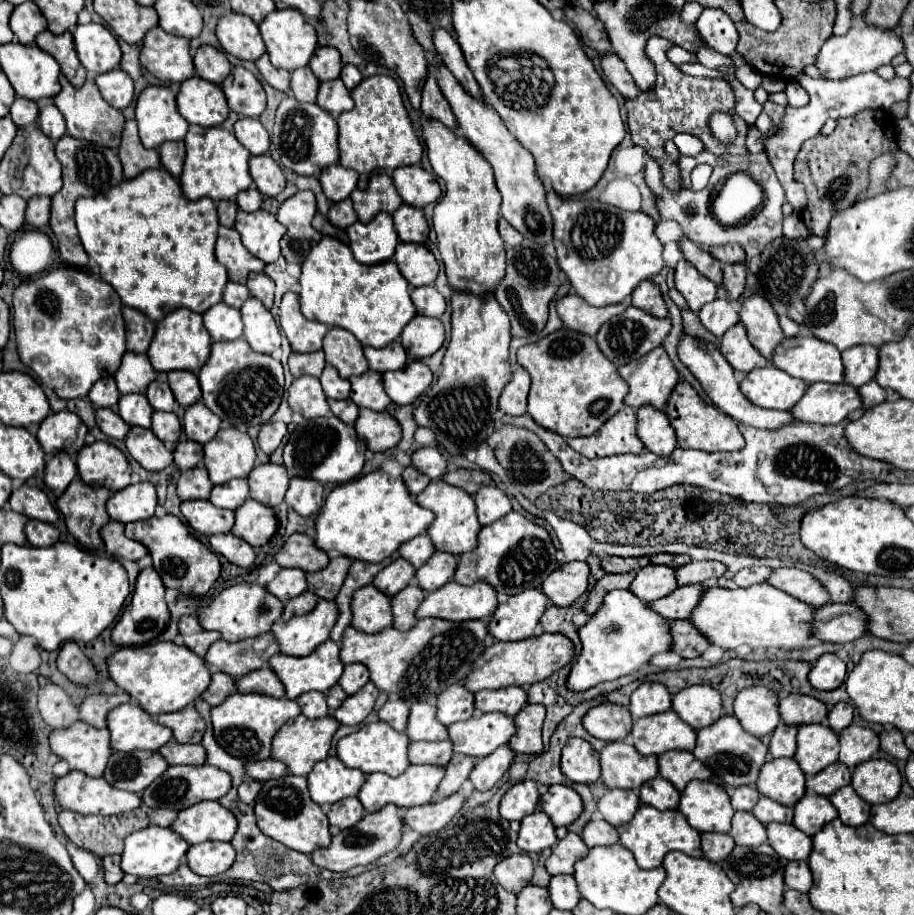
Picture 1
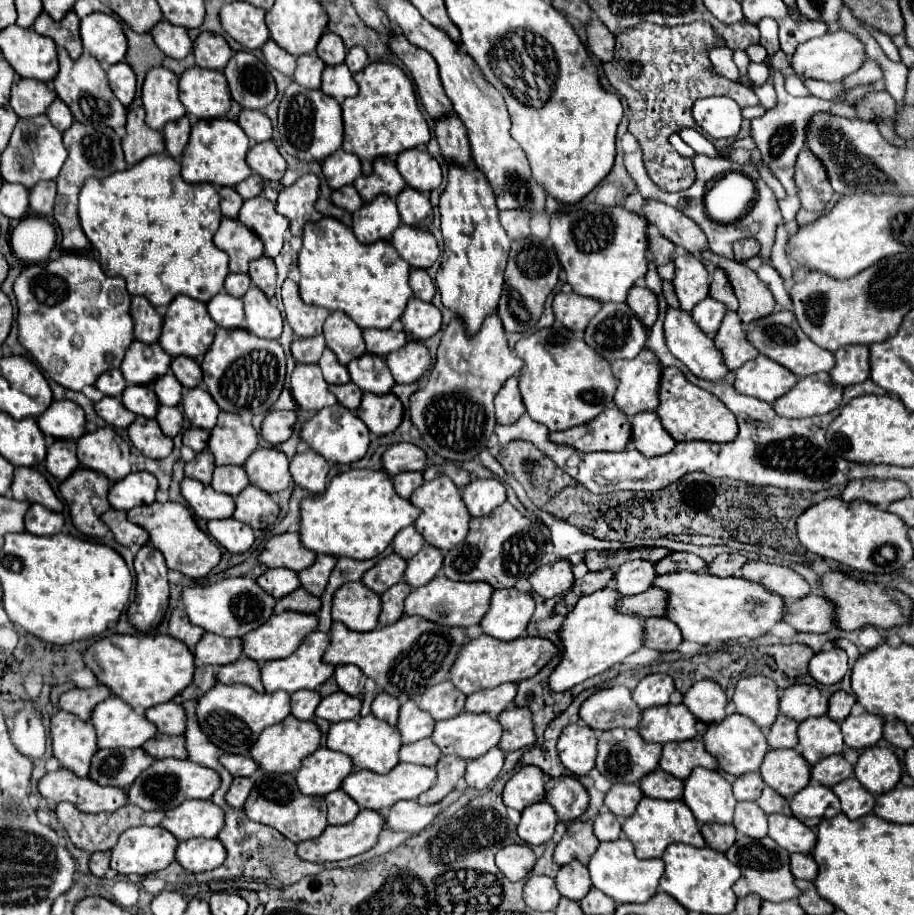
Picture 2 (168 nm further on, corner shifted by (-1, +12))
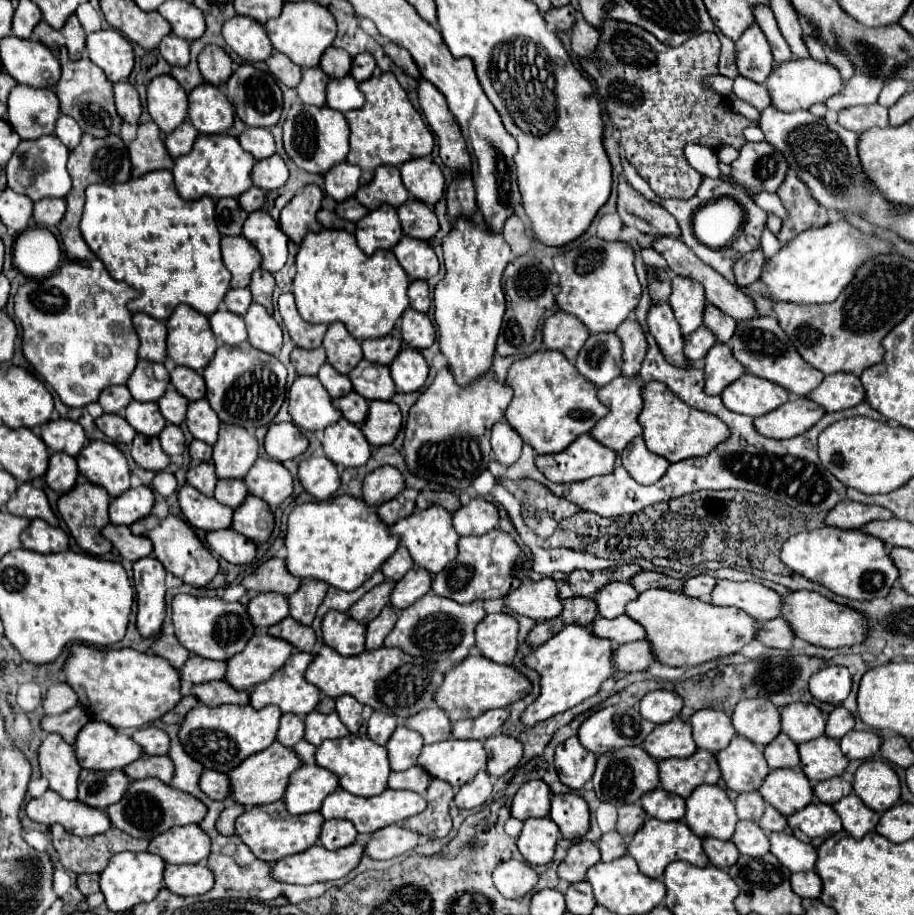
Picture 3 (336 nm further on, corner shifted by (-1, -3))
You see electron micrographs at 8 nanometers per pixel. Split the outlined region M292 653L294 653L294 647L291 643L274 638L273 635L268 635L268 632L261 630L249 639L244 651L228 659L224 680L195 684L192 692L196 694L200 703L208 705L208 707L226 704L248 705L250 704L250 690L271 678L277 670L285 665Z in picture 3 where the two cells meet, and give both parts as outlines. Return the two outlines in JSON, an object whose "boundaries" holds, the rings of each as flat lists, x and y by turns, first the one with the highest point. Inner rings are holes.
{"boundaries":[[[261,630,249,639,244,651,228,659,224,680,237,690,252,690,281,669,292,653,291,643]],[[225,680,195,684,192,692,196,694,200,703,208,705,208,707,226,704,250,704,250,690,237,690]]]}

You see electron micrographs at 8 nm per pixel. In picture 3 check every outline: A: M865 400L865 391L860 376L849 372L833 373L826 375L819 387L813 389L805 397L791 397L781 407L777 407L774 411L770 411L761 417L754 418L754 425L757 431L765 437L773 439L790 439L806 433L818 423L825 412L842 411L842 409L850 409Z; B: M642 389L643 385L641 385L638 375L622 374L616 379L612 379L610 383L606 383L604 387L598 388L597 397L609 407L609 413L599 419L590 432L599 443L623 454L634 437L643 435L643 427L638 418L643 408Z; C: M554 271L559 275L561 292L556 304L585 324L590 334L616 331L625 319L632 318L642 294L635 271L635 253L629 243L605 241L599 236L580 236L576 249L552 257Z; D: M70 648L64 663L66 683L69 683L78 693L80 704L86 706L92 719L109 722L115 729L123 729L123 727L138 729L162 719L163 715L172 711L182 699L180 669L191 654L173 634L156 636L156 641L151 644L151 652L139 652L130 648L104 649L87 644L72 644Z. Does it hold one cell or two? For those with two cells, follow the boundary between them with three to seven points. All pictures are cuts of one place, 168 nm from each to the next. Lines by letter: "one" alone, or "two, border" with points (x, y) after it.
A: two, border (805, 396), (811, 398), (826, 411)
B: one
C: one
D: two, border (150, 652), (159, 654), (174, 668), (179, 670)

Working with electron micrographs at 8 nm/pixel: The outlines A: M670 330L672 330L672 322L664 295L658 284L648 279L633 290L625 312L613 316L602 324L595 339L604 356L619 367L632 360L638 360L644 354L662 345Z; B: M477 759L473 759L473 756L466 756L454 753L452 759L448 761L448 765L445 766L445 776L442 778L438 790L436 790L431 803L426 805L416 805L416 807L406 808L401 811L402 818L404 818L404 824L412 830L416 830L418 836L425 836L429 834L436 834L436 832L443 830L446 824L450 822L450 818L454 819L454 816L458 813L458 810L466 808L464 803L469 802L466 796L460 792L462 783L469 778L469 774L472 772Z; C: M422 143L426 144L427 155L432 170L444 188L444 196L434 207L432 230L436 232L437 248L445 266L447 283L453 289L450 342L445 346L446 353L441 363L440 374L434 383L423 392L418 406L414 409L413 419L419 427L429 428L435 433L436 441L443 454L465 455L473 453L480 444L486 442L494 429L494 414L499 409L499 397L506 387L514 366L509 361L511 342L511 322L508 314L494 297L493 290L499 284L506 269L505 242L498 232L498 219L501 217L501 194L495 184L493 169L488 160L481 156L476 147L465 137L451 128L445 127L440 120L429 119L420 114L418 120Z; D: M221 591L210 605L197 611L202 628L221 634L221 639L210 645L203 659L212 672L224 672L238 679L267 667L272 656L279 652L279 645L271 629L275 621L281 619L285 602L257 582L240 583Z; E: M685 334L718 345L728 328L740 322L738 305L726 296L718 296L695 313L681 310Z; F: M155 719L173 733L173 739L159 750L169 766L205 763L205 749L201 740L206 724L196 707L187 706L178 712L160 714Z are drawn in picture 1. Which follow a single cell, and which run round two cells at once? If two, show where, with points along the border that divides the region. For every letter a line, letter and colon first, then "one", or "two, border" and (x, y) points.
A: two, border (629, 304), (641, 307), (656, 316), (668, 317)
B: two, border (459, 791), (445, 795), (431, 802)
C: two, border (453, 290), (461, 288), (474, 293), (492, 293)
D: two, border (270, 631), (234, 642), (221, 639)
E: two, border (697, 312), (699, 321), (719, 340)
F: two, border (172, 739), (181, 743), (200, 743)

